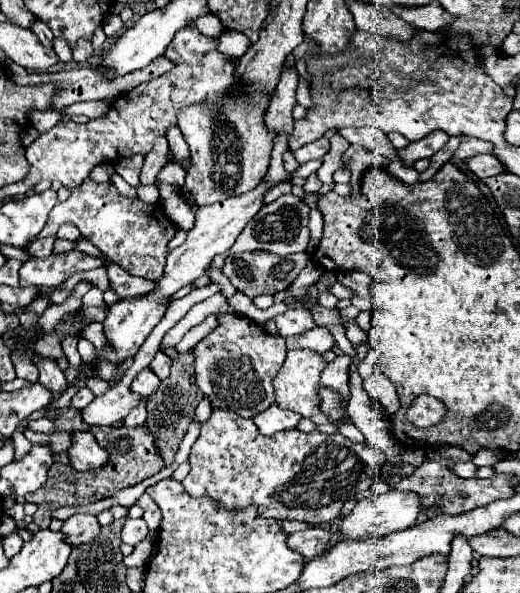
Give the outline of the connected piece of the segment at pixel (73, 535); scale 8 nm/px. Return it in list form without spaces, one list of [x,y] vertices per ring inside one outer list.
[[[74,514],[62,526],[62,532],[66,534],[66,540],[70,546],[96,540],[96,536],[100,536],[100,530],[102,528],[98,524],[98,518],[88,514]]]

